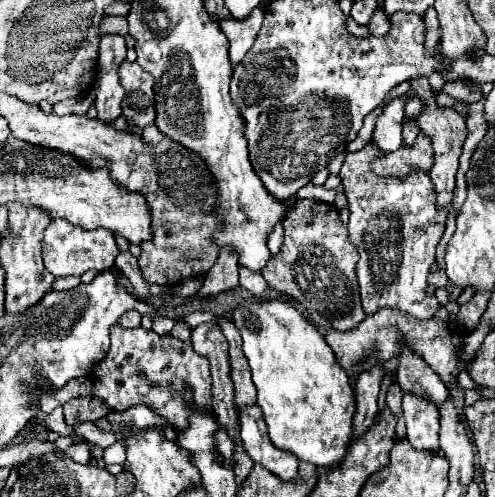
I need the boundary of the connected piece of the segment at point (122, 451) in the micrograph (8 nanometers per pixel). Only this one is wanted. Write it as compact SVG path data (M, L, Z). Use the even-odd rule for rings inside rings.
M116 441L114 445L110 445L110 447L104 449L102 459L104 459L104 463L118 463L118 465L122 465L124 459L126 459L126 447Z

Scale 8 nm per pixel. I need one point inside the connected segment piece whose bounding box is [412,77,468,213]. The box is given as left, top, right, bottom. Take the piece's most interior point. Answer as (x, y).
(447, 129)

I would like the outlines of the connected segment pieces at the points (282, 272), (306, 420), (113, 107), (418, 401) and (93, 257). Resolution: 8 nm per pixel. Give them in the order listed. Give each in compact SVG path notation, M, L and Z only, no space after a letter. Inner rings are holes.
M304 199L304 201L298 201L288 211L284 219L284 243L280 247L280 253L270 257L268 265L262 269L262 275L276 293L296 299L296 303L304 309L306 317L312 319L314 325L322 329L346 331L362 323L362 319L366 317L360 305L360 291L358 291L358 281L356 281L356 271L354 271L356 261L358 261L358 251L348 241L348 231L344 223L340 221L338 209L332 203Z
M252 299L244 301L234 309L232 321L236 323L242 341L244 341L244 355L252 369L252 381L258 389L258 405L264 413L264 421L268 425L270 441L300 461L308 461L316 467L338 467L346 457L352 431L352 419L356 411L354 391L350 387L348 373L338 365L334 351L324 341L322 333L306 321L306 317L288 301L280 299Z
M104 35L100 41L100 57L98 57L98 73L94 83L96 93L96 109L98 119L104 123L114 121L122 115L122 99L124 91L118 79L118 67L126 61L126 45L120 35Z
M406 393L402 399L402 411L406 421L408 443L414 449L438 453L438 431L440 431L440 413L438 409L422 397Z
M54 219L44 231L42 258L46 269L57 278L64 277L64 275L82 275L88 269L104 271L114 265L114 259L118 257L118 253L120 251L114 245L114 233L110 233L106 229L86 231L68 221Z

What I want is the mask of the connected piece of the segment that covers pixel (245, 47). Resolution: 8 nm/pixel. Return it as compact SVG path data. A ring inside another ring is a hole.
M256 7L250 17L246 17L244 21L236 21L236 19L224 19L220 23L222 33L228 37L230 41L230 63L232 67L236 67L244 55L250 51L250 47L256 41L256 35L262 27L264 21L264 9Z

